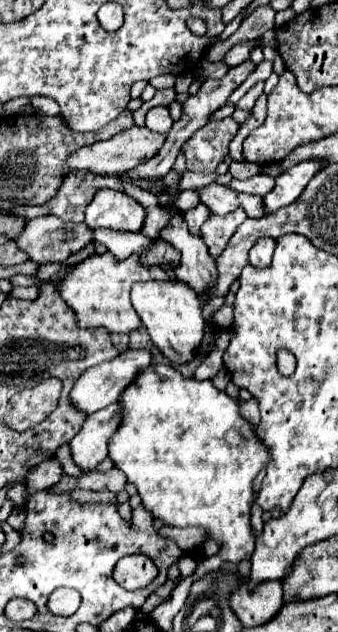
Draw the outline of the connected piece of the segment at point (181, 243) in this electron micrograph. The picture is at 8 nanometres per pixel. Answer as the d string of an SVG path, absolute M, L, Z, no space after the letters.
M181 213L173 215L171 223L161 231L161 239L181 251L181 263L173 269L175 275L197 293L201 305L209 303L209 289L217 283L217 267L203 239L189 233Z

